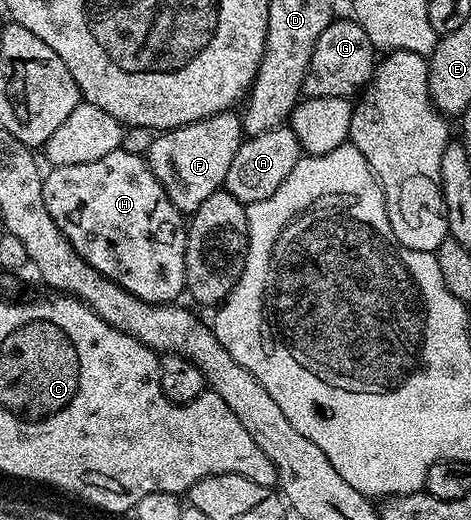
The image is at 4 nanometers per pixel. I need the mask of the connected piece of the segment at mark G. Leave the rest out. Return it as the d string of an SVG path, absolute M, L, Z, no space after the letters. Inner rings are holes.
M353 17L335 18L334 22L328 25L328 29L320 33L316 49L312 49L312 61L304 77L302 94L307 99L316 97L350 99L357 96L373 79L375 66L376 49L372 41L368 41L368 33L360 29L360 25Z

